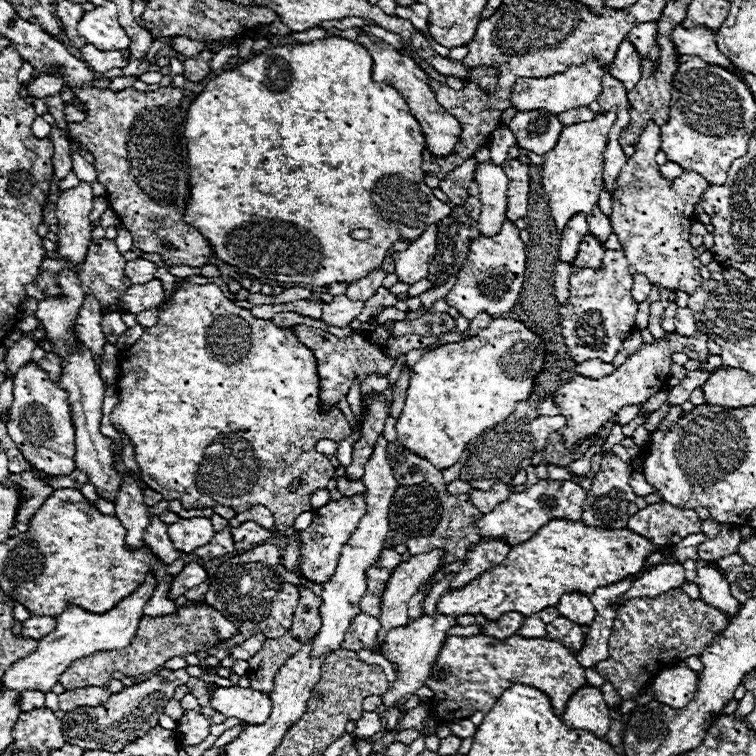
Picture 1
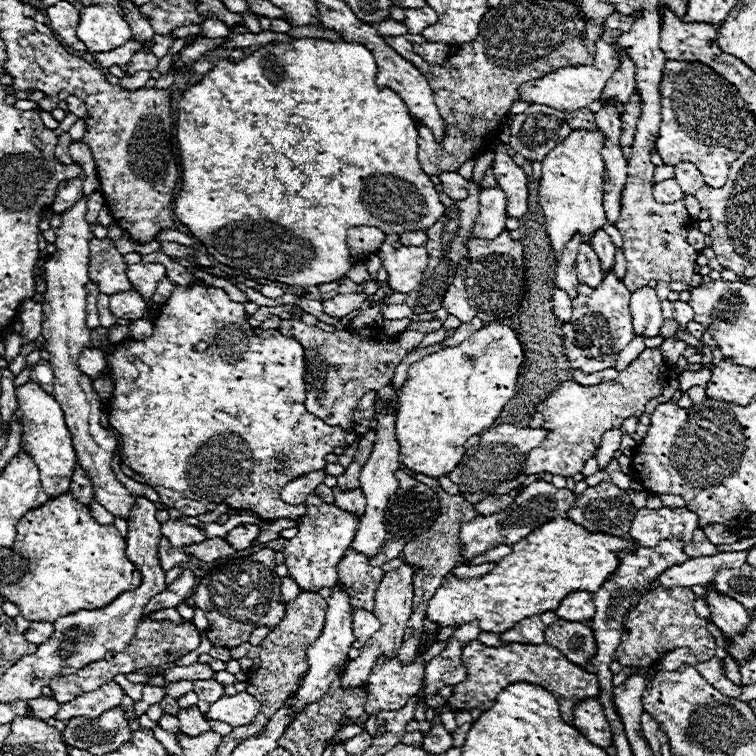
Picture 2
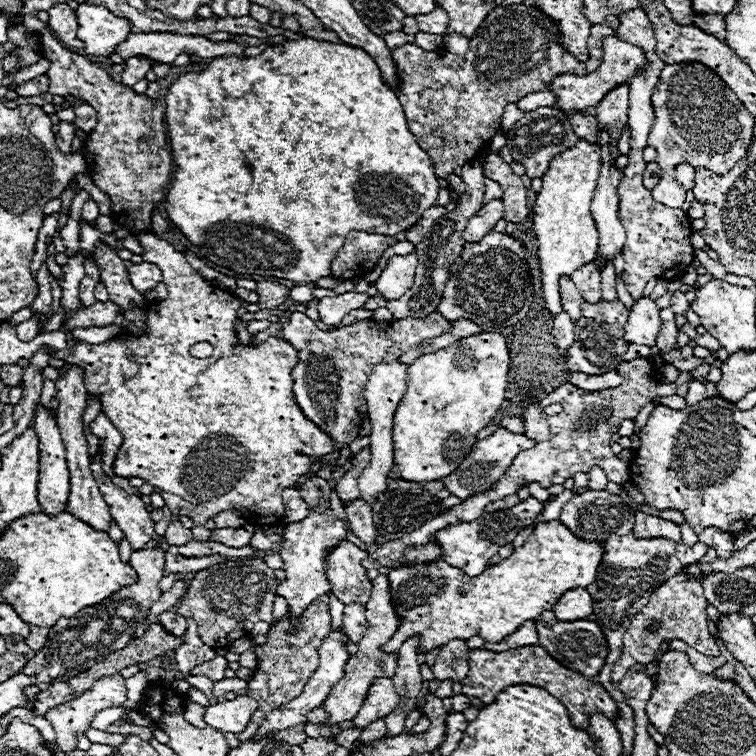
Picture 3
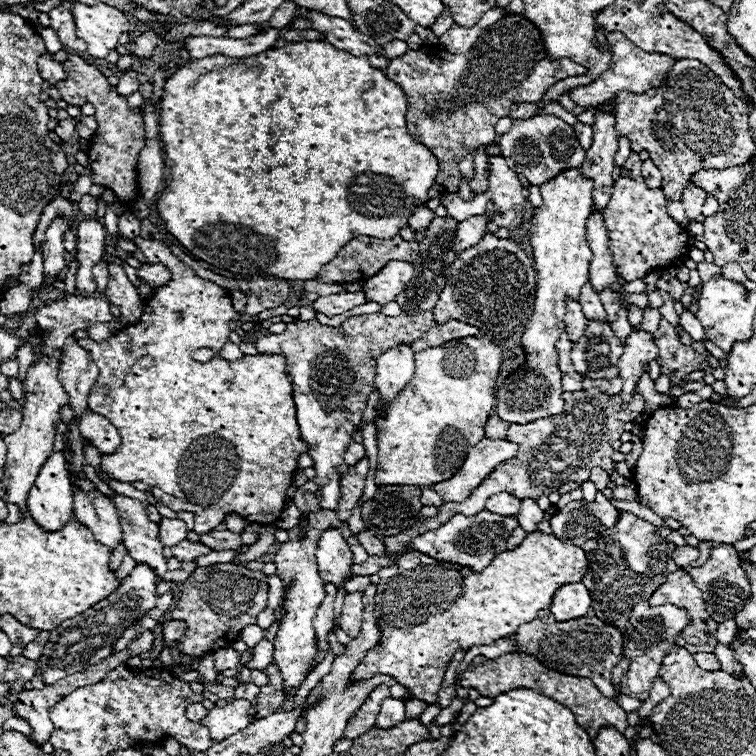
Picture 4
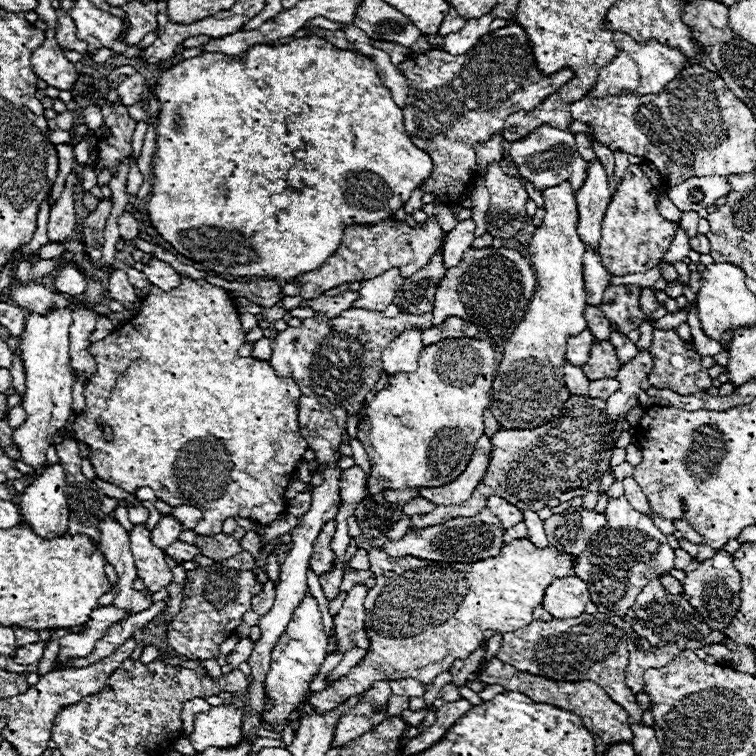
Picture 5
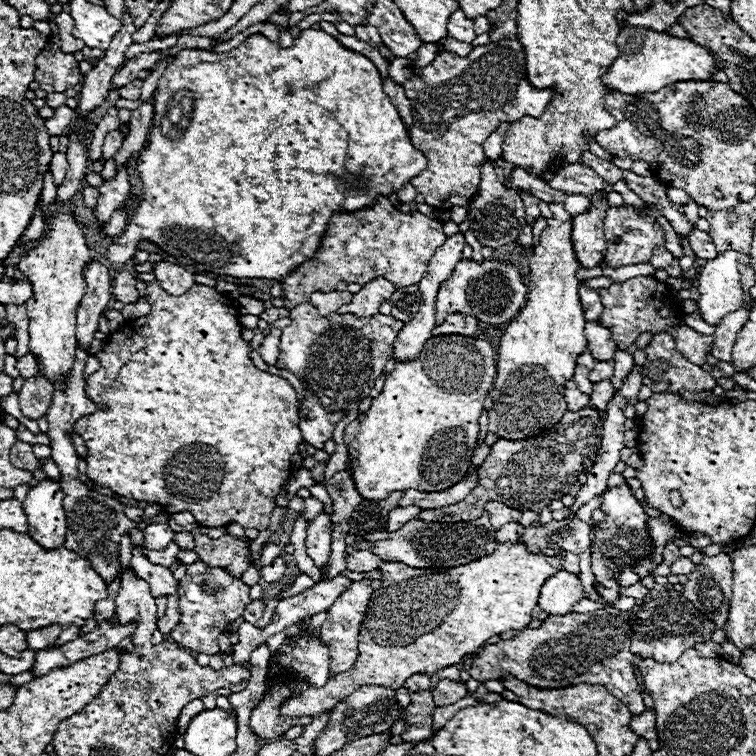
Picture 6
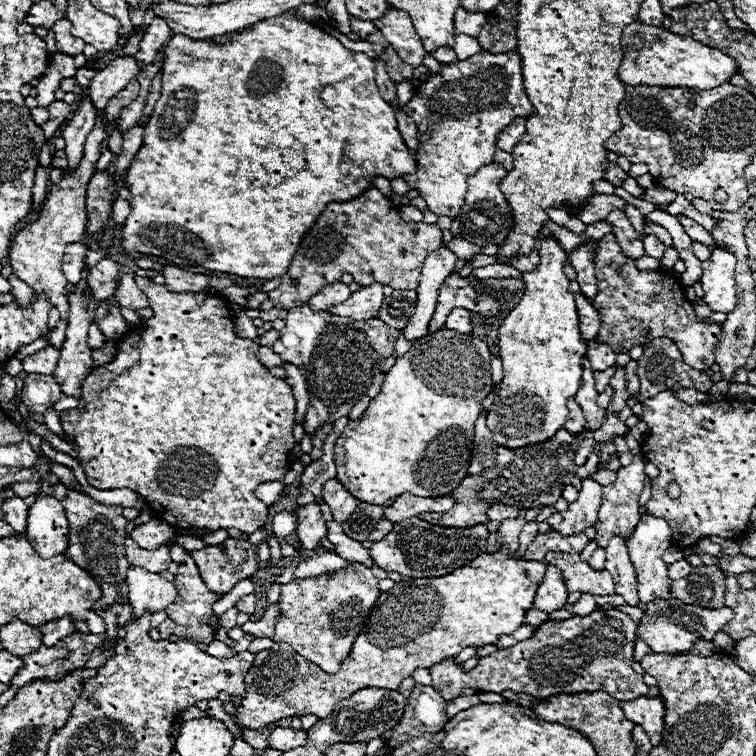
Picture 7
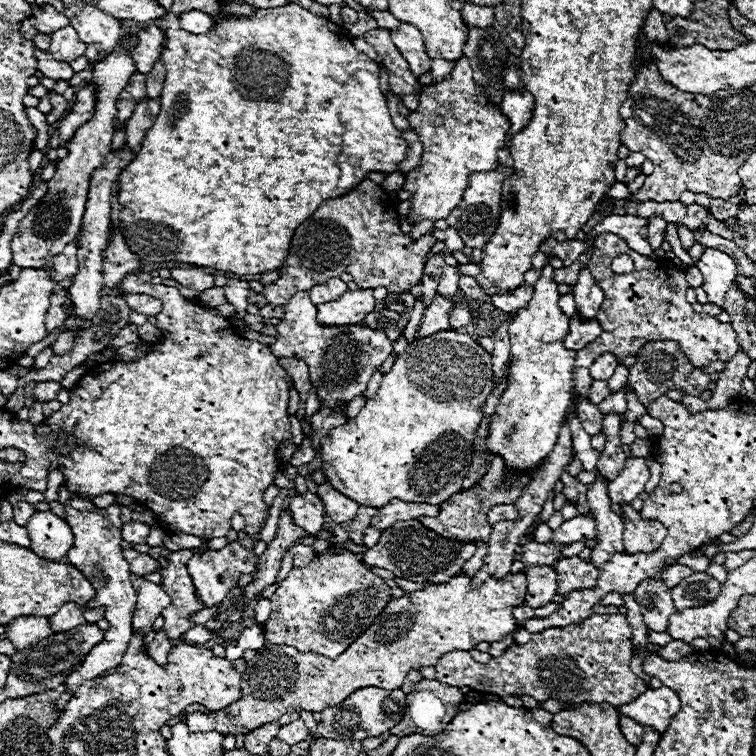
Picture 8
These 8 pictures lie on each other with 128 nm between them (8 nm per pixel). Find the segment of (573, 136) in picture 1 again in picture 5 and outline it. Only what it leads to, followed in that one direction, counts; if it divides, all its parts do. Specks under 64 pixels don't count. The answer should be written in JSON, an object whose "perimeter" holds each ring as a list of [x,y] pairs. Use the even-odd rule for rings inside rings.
{"perimeter":[[[562,182],[558,186],[542,190],[546,216],[542,224],[536,228],[532,236],[532,244],[528,248],[530,262],[536,272],[536,290],[530,300],[530,308],[524,316],[524,320],[518,324],[514,334],[510,336],[502,362],[496,372],[496,380],[492,386],[492,396],[496,402],[490,404],[490,410],[494,418],[500,422],[502,428],[538,428],[548,424],[554,416],[560,414],[562,406],[570,398],[566,386],[564,386],[564,354],[566,354],[566,340],[568,336],[582,332],[586,328],[584,320],[584,308],[586,308],[586,288],[584,288],[584,276],[582,276],[582,258],[586,252],[584,242],[578,236],[578,204],[576,194],[568,182]]]}

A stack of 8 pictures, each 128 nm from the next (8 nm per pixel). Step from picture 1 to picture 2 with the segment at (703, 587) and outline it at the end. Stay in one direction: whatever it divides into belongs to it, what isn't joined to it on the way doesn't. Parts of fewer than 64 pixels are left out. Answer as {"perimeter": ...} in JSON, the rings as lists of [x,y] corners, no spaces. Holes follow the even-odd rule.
{"perimeter":[[[706,584],[704,602],[710,608],[712,622],[724,632],[726,638],[732,638],[734,634],[744,632],[746,624],[750,622],[750,614],[742,604],[738,604],[726,594],[716,592],[714,588],[710,588],[710,584]]]}

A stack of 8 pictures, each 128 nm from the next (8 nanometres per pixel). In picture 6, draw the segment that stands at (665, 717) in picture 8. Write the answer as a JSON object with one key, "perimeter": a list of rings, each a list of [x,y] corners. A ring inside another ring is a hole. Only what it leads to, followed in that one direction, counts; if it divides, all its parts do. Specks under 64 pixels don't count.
{"perimeter":[[[646,710],[644,714],[634,716],[632,722],[630,722],[630,730],[636,736],[648,740],[648,746],[650,746],[652,752],[658,750],[658,736],[656,736],[656,722],[654,722],[654,718],[656,718],[654,712],[652,710]]]}

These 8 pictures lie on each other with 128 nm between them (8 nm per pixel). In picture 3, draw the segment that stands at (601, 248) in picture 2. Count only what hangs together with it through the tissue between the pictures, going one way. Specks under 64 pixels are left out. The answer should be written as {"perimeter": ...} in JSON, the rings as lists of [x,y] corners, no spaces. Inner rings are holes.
{"perimeter":[[[608,260],[606,266],[602,268],[602,294],[606,300],[614,300],[616,294],[616,270],[614,270],[614,262]]]}

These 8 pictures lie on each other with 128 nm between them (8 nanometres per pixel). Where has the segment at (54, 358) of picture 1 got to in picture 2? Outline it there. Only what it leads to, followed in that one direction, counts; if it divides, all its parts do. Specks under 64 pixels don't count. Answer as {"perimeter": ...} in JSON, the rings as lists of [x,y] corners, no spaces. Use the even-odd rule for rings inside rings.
{"perimeter":[[[38,360],[34,364],[34,374],[36,374],[36,382],[46,390],[46,392],[52,392],[52,386],[54,386],[54,374],[52,374],[52,366],[48,360]],[[38,366],[38,368],[36,368]]]}

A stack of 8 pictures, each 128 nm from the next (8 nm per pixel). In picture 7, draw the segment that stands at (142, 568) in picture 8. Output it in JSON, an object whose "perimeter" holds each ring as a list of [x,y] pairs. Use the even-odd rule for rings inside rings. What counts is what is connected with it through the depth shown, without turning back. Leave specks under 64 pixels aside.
{"perimeter":[[[128,536],[125,538],[124,546],[128,562],[148,568],[148,572],[164,572],[164,570],[168,570],[170,562],[172,562],[168,546],[160,548],[160,550],[144,550]]]}

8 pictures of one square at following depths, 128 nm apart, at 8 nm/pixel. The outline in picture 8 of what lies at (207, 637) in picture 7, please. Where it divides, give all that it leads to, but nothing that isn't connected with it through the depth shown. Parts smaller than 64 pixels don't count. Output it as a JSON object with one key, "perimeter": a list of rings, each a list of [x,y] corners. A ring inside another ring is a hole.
{"perimeter":[[[168,564],[166,568],[158,570],[162,574],[164,590],[172,596],[172,604],[166,608],[164,616],[164,630],[168,632],[168,638],[180,638],[186,630],[194,628],[196,624],[190,620],[192,614],[204,608],[200,598],[196,596],[196,588],[192,582],[192,576],[188,574],[188,568],[184,564]]]}

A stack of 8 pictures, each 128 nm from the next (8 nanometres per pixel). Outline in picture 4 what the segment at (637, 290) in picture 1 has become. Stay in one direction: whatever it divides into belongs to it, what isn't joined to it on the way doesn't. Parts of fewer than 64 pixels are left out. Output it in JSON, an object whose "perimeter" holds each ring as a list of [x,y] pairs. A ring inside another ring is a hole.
{"perimeter":[[[632,328],[630,336],[626,338],[624,352],[622,352],[620,364],[618,364],[624,400],[632,400],[636,382],[642,376],[642,362],[650,362],[652,358],[656,358],[656,352],[658,352],[658,348],[654,344],[654,334]]]}

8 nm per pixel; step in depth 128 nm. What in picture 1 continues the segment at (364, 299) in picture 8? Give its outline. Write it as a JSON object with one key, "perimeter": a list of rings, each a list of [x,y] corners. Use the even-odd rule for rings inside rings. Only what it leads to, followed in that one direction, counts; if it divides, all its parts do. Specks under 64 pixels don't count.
{"perimeter":[[[432,224],[420,240],[414,240],[404,252],[394,254],[396,262],[396,276],[400,282],[414,284],[428,276],[428,268],[436,254],[436,236],[438,236],[438,224]]]}

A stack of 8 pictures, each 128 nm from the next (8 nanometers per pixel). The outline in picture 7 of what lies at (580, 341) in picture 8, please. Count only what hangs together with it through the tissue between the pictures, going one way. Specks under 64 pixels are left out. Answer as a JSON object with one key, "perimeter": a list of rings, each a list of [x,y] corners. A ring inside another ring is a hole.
{"perimeter":[[[580,292],[574,294],[576,296],[576,308],[580,312],[580,330],[582,330],[582,336],[584,340],[590,340],[590,338],[596,338],[598,334],[598,328],[600,328],[600,312],[594,308],[594,304],[582,296]]]}

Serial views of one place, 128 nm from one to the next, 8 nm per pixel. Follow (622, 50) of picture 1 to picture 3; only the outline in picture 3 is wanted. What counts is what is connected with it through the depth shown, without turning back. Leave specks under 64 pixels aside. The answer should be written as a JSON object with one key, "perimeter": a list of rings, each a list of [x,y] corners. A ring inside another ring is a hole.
{"perimeter":[[[620,84],[612,92],[608,92],[608,96],[604,96],[604,100],[596,106],[598,128],[604,130],[604,126],[608,126],[608,132],[612,138],[612,156],[614,158],[618,156],[618,148],[616,148],[618,136],[628,120],[628,92],[630,92],[630,86]]]}

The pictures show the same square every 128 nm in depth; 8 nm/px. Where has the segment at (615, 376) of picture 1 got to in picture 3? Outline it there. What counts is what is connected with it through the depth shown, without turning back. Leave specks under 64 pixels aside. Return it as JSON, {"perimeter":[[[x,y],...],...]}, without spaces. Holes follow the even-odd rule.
{"perimeter":[[[636,358],[630,362],[622,362],[618,366],[618,370],[622,376],[622,384],[618,388],[586,392],[586,390],[580,390],[574,384],[566,382],[566,384],[560,384],[556,390],[552,390],[542,402],[528,406],[524,410],[524,420],[528,424],[528,436],[536,438],[538,444],[530,450],[520,452],[520,456],[516,456],[516,460],[512,462],[512,468],[508,468],[508,472],[500,478],[496,488],[492,488],[488,492],[480,492],[476,496],[470,496],[462,504],[450,508],[450,512],[444,512],[444,514],[436,516],[434,520],[428,520],[428,524],[424,524],[424,528],[416,528],[416,532],[408,532],[408,536],[404,536],[400,540],[390,540],[390,542],[382,544],[378,550],[374,550],[368,556],[368,560],[364,560],[364,568],[390,566],[392,562],[396,562],[398,558],[404,556],[404,548],[408,544],[426,544],[432,534],[446,528],[448,524],[454,524],[456,520],[464,520],[464,522],[476,520],[478,516],[482,516],[484,506],[488,502],[492,502],[496,498],[504,498],[508,494],[516,494],[518,488],[526,482],[540,482],[544,488],[554,486],[554,484],[564,484],[566,478],[572,478],[576,472],[588,472],[596,464],[604,468],[610,482],[620,484],[620,482],[628,480],[630,468],[624,460],[620,460],[616,454],[612,454],[610,436],[617,433],[622,420],[636,418],[638,412],[642,410],[642,406],[646,406],[652,398],[676,394],[677,385],[675,383],[654,382],[656,368],[650,358]],[[548,404],[562,404],[562,412],[552,414],[552,416],[544,414],[544,408]]]}

